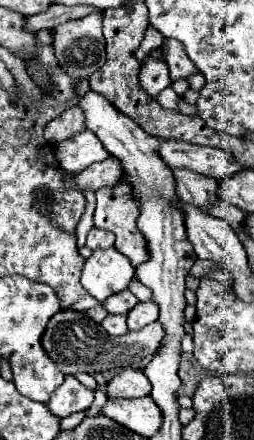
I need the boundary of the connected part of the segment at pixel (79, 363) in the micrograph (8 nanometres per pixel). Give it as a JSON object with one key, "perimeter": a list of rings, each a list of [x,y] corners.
{"perimeter":[[[60,310],[50,318],[46,332],[42,336],[42,346],[64,374],[76,374],[76,372],[96,374],[96,372],[126,370],[144,358],[152,358],[158,352],[164,336],[166,332],[160,322],[152,322],[146,328],[138,332],[128,332],[124,336],[108,336],[104,328],[98,326],[88,316],[76,310]]]}

